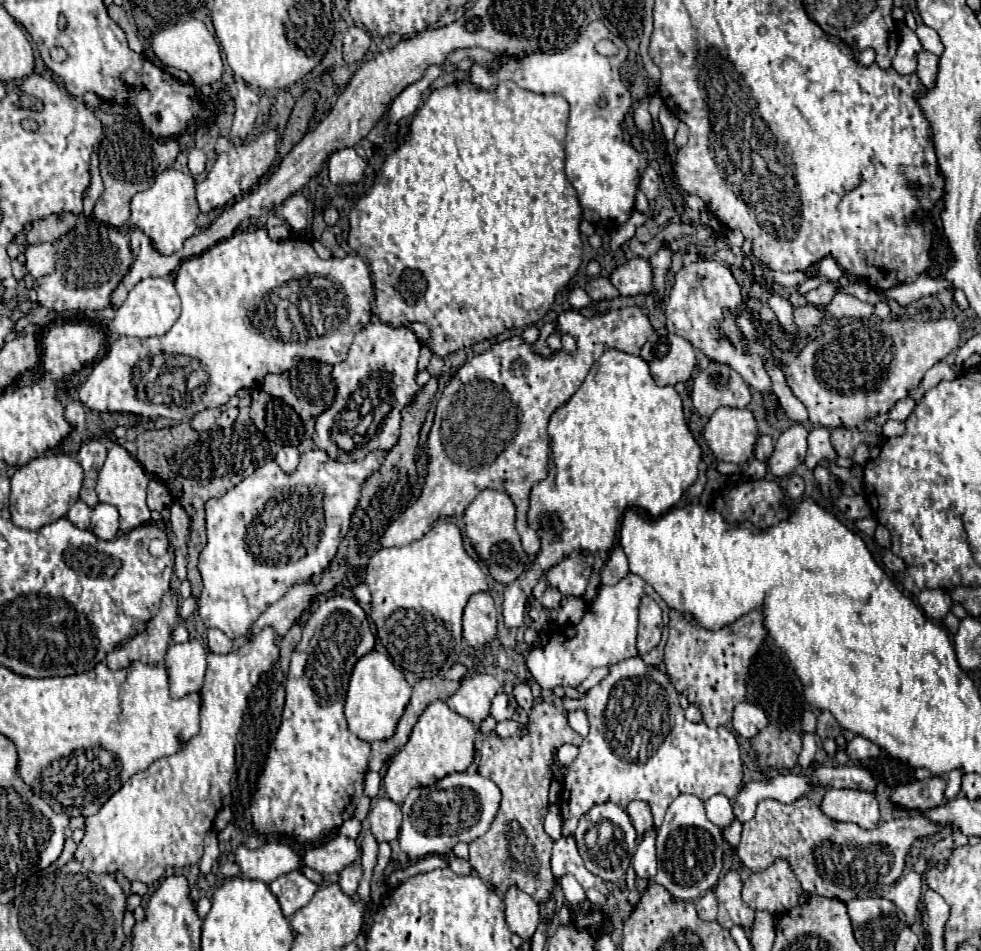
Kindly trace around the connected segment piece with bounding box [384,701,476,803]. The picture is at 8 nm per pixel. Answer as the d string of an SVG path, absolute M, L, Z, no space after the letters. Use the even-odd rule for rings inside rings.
M444 701L430 703L414 725L408 743L394 753L388 765L388 771L384 775L386 795L394 803L402 803L412 787L432 785L446 775L466 771L474 759L474 737L476 729L466 717L448 709Z

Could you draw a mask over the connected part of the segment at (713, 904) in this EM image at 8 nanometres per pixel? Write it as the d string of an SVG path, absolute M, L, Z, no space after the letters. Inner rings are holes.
M708 889L698 901L696 901L696 909L702 921L714 921L716 919L716 911L718 911L718 901L712 889Z

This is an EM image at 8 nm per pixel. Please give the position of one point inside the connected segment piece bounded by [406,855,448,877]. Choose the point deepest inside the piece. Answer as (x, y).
(432, 862)

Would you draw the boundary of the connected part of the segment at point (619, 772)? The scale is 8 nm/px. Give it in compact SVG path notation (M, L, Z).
M630 657L610 667L606 679L592 687L584 699L564 697L566 711L584 709L590 721L590 733L580 745L580 753L572 765L566 767L564 789L560 795L562 835L572 837L578 819L586 815L594 805L612 801L620 807L632 801L646 801L650 805L654 825L660 827L668 805L680 793L692 793L700 801L708 801L712 795L726 795L734 799L742 787L742 761L738 741L726 727L710 729L706 723L690 723L684 719L684 709L678 703L678 691L672 687L668 675L660 667L648 667L640 657Z

